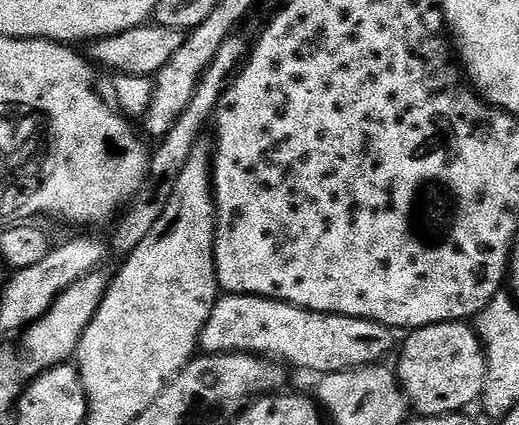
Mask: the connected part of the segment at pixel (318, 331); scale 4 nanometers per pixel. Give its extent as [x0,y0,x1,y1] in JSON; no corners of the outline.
[199,293,394,376]

